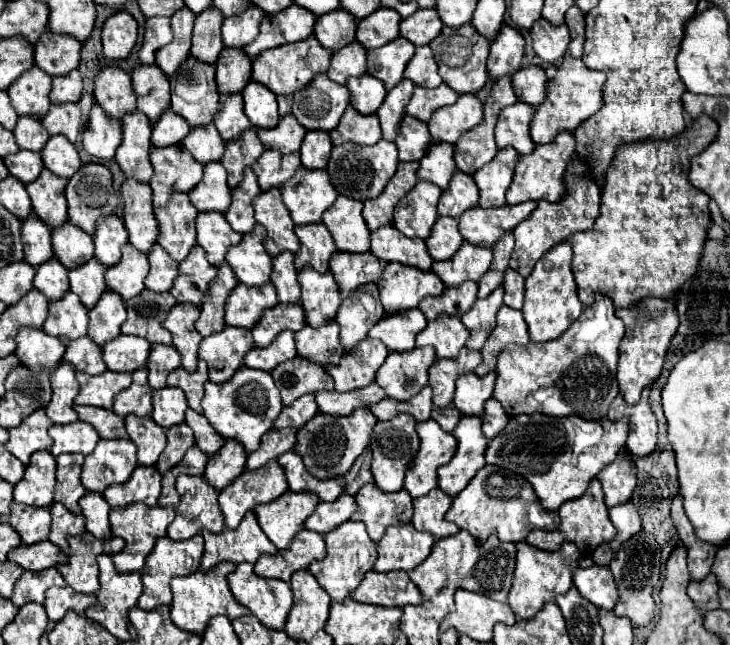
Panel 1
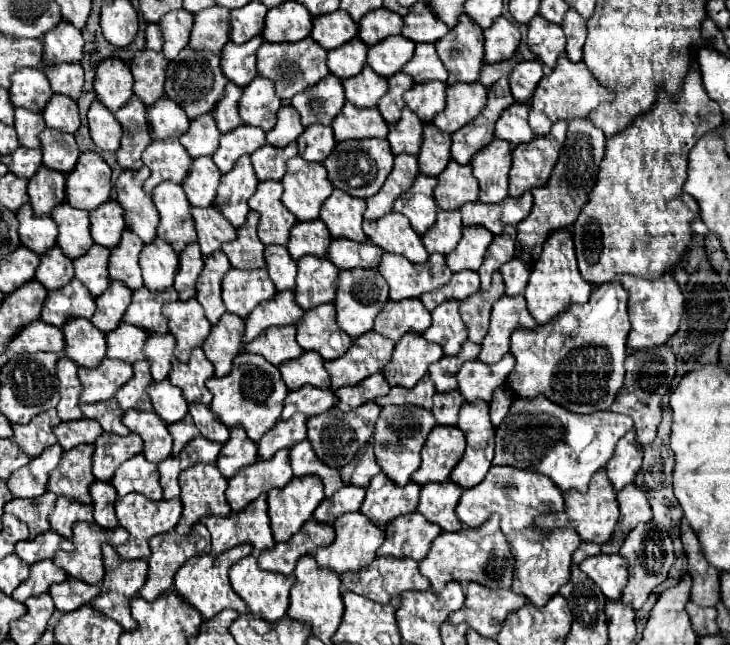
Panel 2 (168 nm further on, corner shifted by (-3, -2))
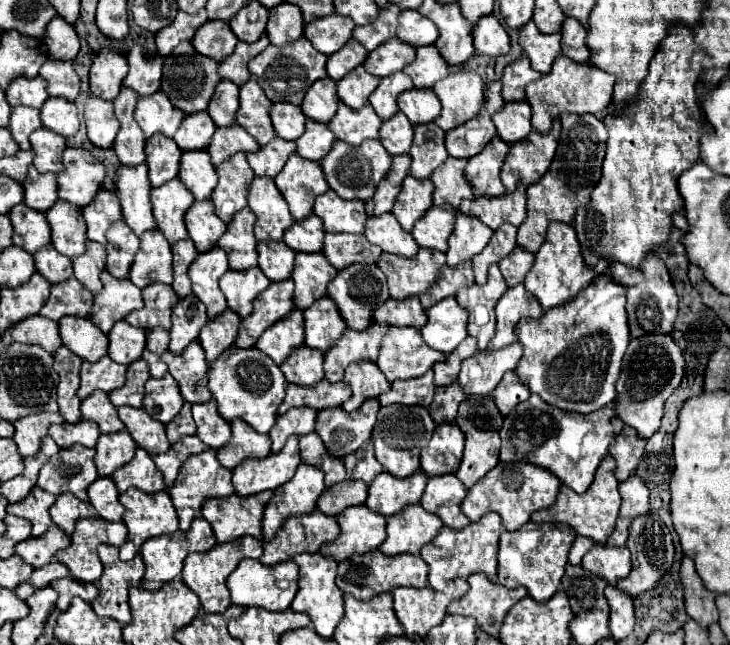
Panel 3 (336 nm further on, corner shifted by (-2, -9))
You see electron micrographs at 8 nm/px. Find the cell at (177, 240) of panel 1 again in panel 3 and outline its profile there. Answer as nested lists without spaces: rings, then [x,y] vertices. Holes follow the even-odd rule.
[[[176,177],[166,185],[152,187],[150,201],[158,229],[166,235],[166,239],[170,243],[186,239],[188,231],[184,225],[184,213],[194,203],[194,197],[186,189],[186,185],[182,185],[182,181]]]

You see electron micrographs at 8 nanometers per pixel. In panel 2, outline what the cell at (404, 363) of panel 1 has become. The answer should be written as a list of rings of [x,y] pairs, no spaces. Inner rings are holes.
[[[423,336],[401,338],[395,344],[391,362],[383,368],[383,376],[389,386],[413,388],[425,374],[431,362],[437,362],[443,356],[441,346],[427,342]]]

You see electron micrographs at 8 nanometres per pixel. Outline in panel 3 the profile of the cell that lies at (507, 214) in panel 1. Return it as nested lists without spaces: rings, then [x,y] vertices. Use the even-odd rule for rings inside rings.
[[[518,183],[514,193],[504,193],[500,197],[482,195],[466,199],[462,201],[460,211],[478,217],[490,229],[498,229],[502,223],[512,223],[518,227],[526,219],[526,185]]]

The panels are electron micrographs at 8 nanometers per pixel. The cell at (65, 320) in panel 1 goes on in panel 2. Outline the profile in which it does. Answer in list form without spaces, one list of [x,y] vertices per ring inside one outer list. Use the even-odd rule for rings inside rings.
[[[73,280],[67,286],[47,294],[41,320],[51,326],[63,328],[63,324],[69,322],[71,318],[81,316],[89,320],[93,314],[95,314],[95,300],[79,280]]]

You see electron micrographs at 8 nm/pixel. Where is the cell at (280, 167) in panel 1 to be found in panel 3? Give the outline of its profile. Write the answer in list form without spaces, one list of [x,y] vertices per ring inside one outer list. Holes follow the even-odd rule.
[[[274,137],[274,141],[270,141],[268,145],[260,147],[254,153],[248,153],[248,163],[256,175],[276,177],[276,173],[282,171],[292,151],[294,151],[294,141],[284,141],[280,137]]]

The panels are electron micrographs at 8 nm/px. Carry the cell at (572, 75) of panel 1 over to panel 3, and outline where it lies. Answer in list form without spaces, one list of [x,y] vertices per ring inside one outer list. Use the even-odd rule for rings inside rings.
[[[558,55],[554,59],[552,71],[542,75],[538,81],[532,81],[530,85],[526,85],[526,99],[532,107],[532,127],[536,131],[550,131],[552,121],[568,111],[568,113],[604,113],[612,103],[614,103],[614,95],[612,95],[612,87],[614,87],[616,77],[610,73],[604,73],[602,69],[594,67],[590,61],[586,63],[576,63],[572,59],[568,59],[566,55]]]

